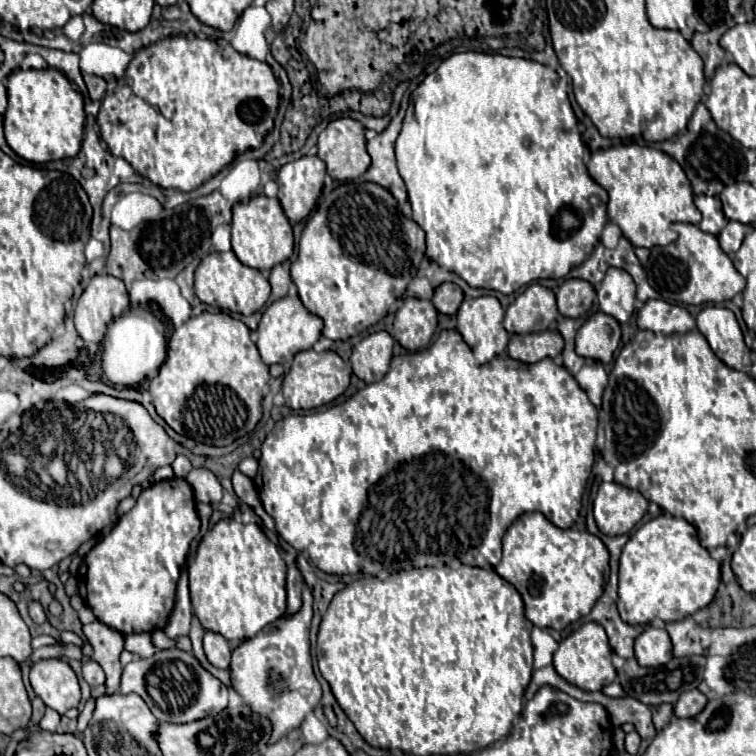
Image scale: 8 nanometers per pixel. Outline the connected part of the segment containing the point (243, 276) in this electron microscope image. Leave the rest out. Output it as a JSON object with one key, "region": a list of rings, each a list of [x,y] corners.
{"region":[[[233,251],[229,253],[209,253],[199,267],[195,269],[195,295],[211,307],[217,307],[227,313],[241,313],[241,315],[251,315],[259,311],[265,301],[269,299],[269,281],[251,267],[243,267],[239,259],[235,257]]]}

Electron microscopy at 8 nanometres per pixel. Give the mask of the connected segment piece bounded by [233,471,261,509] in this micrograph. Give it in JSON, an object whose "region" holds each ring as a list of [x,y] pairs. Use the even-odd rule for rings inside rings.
{"region":[[[235,471],[235,473],[233,473],[233,489],[235,489],[237,497],[239,497],[243,503],[247,503],[249,507],[255,509],[255,507],[261,505],[253,481],[251,481],[247,475],[243,475],[241,471]]]}

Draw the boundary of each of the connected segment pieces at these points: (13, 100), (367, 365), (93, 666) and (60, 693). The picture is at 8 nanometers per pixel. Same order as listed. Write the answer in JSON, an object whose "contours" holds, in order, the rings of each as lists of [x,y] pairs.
{"contours":[[[[17,69],[7,77],[9,105],[3,115],[5,139],[9,147],[29,163],[47,163],[75,157],[83,135],[83,97],[71,87],[67,77],[55,69]]],[[[387,331],[367,335],[353,347],[351,369],[365,383],[375,383],[385,377],[393,351],[393,337]]],[[[87,661],[83,663],[83,679],[89,683],[89,687],[103,685],[105,683],[105,671],[97,661]]],[[[41,659],[33,663],[29,681],[35,695],[39,695],[47,707],[61,715],[79,705],[81,691],[77,677],[63,659]]]]}

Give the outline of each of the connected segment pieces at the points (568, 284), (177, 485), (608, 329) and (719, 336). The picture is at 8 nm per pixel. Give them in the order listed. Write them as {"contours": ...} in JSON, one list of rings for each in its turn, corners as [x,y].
{"contours":[[[[567,279],[557,291],[557,307],[563,317],[583,317],[595,299],[595,289],[583,279]]],[[[185,479],[151,483],[135,507],[103,537],[79,567],[79,595],[95,617],[119,633],[149,633],[163,629],[175,605],[175,585],[189,545],[199,533],[193,489]]],[[[599,311],[591,315],[577,331],[575,353],[587,359],[601,361],[603,365],[609,365],[613,361],[615,349],[619,347],[619,341],[621,341],[621,327],[617,319]]],[[[705,307],[697,315],[697,329],[705,335],[713,353],[731,369],[751,365],[751,351],[743,341],[741,327],[733,311],[725,307]]]]}

